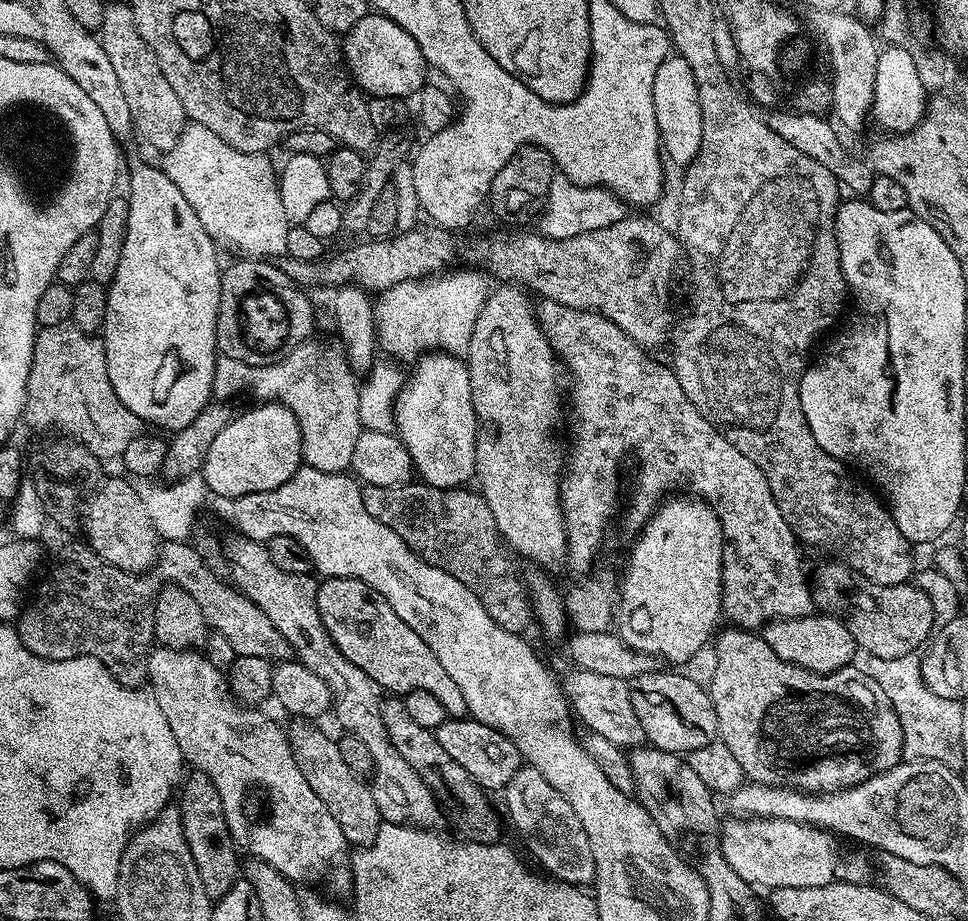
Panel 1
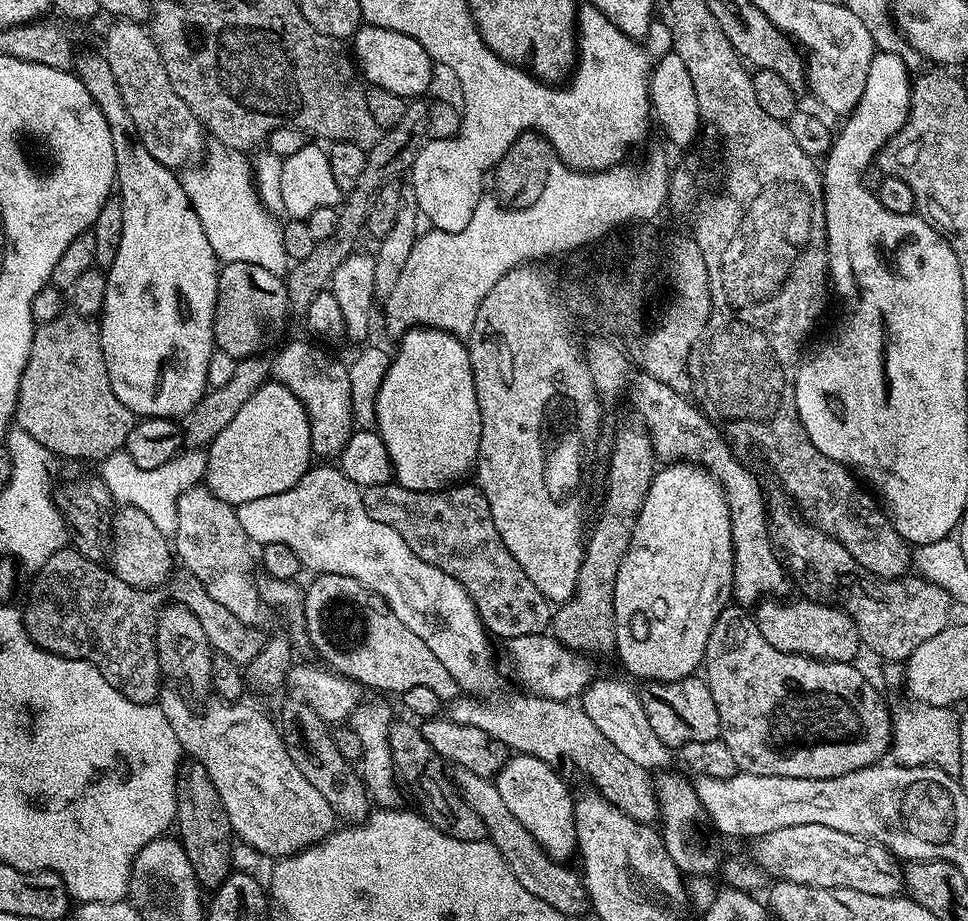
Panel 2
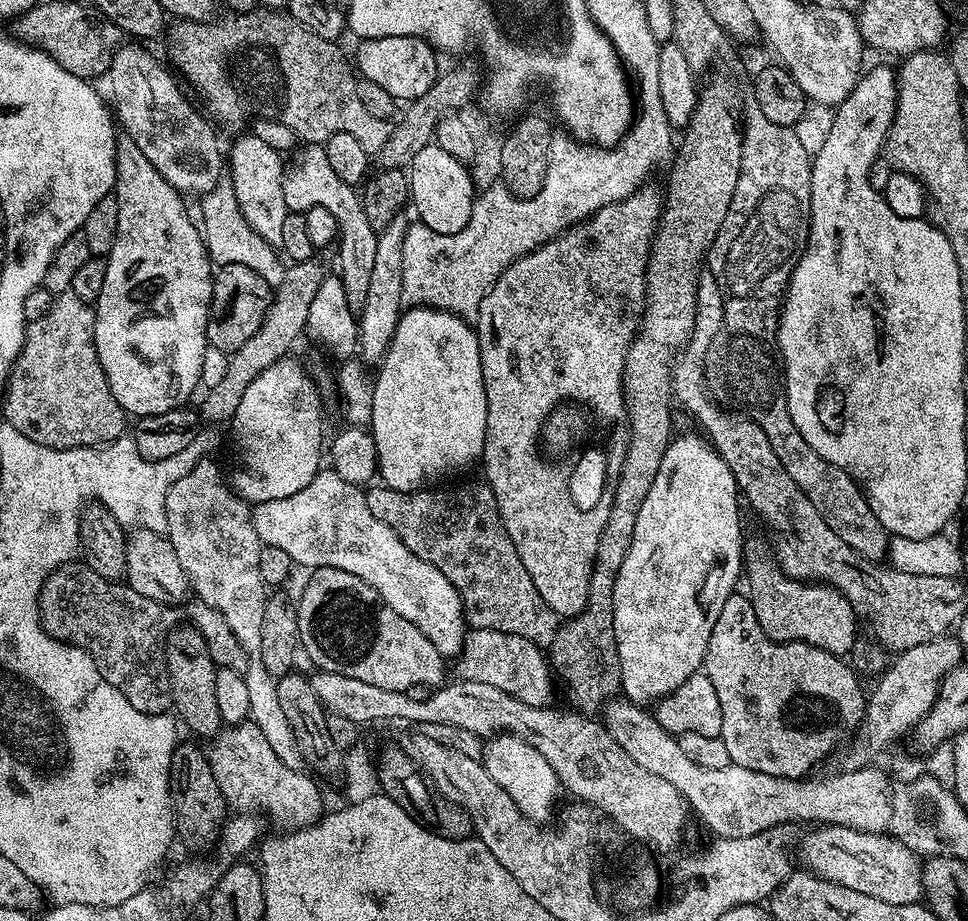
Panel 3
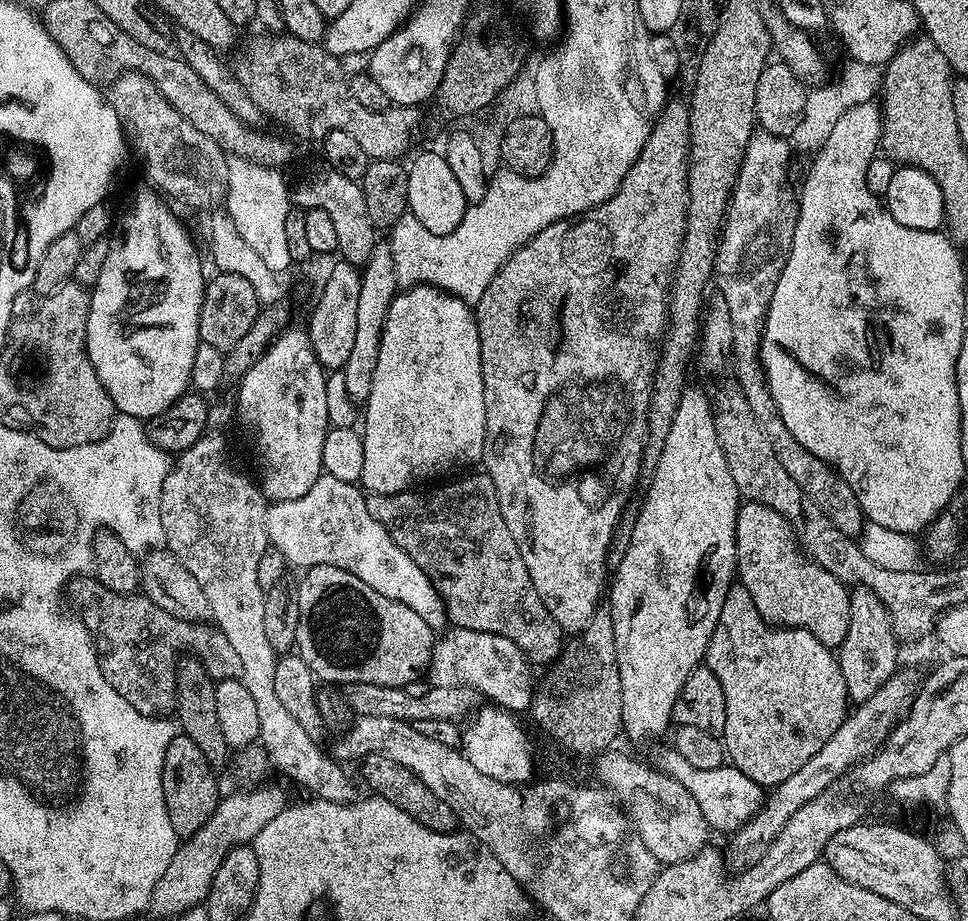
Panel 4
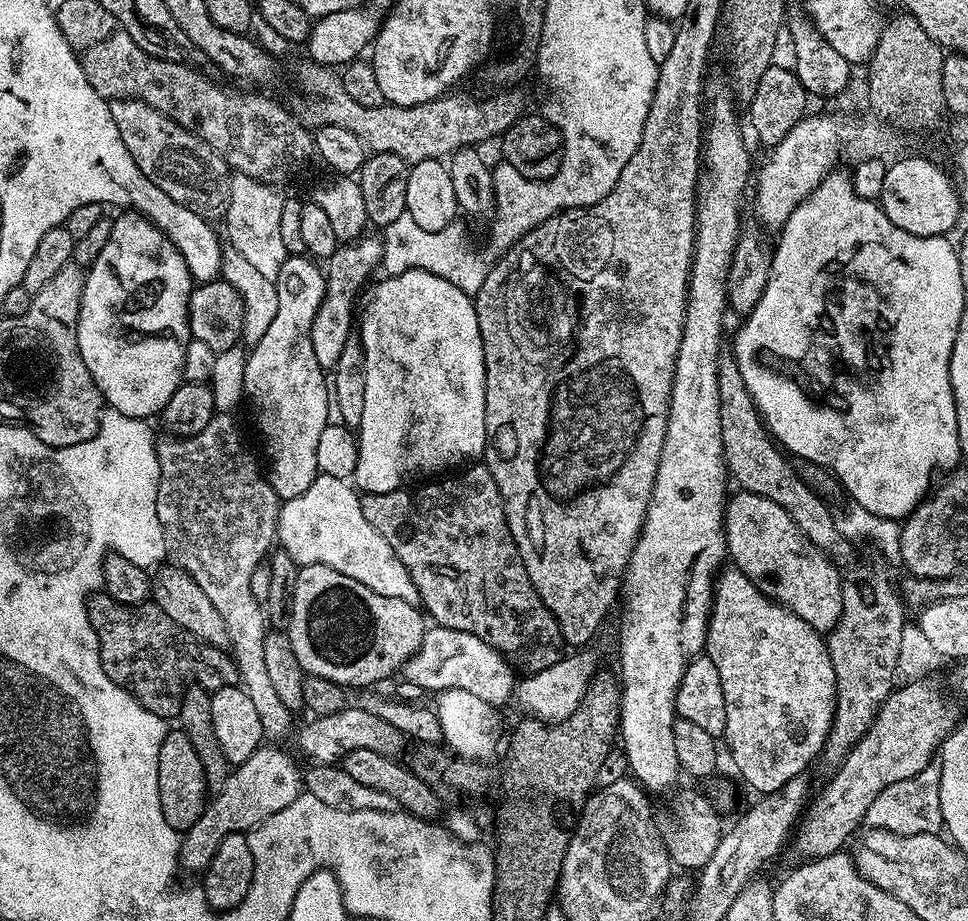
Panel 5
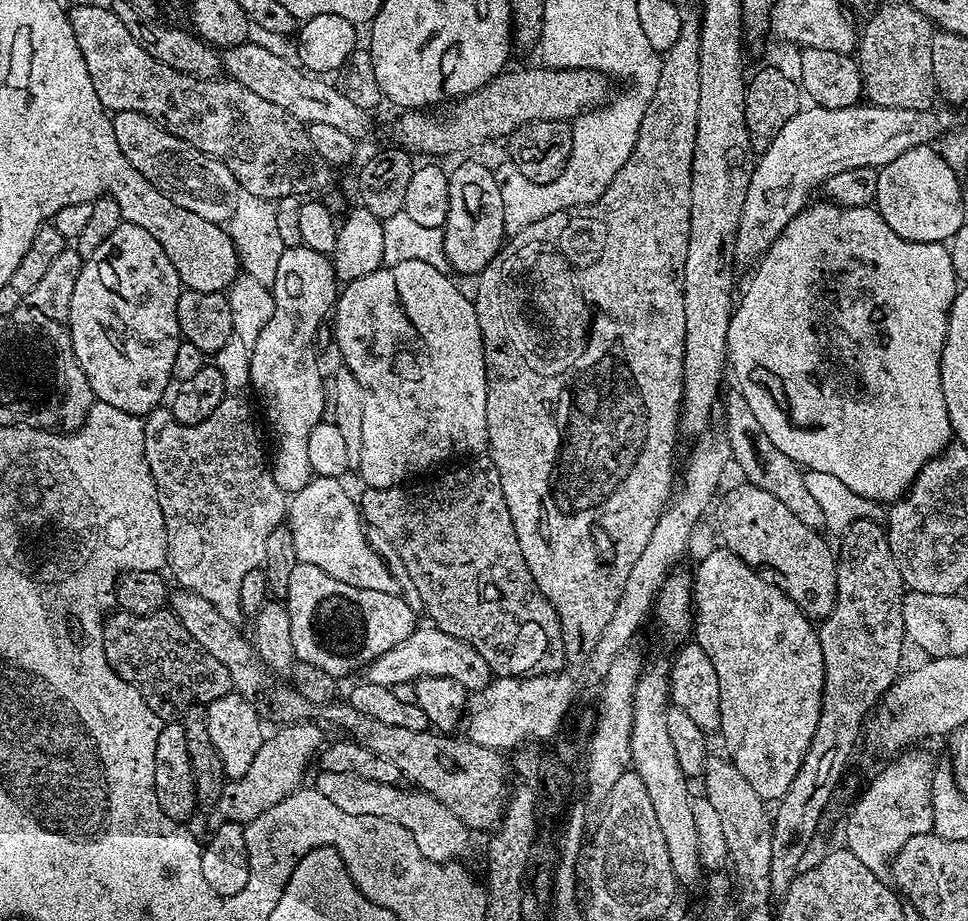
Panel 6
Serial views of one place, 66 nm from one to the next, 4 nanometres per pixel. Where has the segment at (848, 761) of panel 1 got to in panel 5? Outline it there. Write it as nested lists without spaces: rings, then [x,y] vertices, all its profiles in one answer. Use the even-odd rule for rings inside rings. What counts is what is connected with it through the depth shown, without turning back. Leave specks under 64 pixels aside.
[[[728,567],[716,578],[704,652],[722,678],[722,695],[726,698],[723,739],[728,740],[732,764],[756,794],[765,794],[778,791],[795,776],[805,775],[809,771],[808,763],[811,760],[813,763],[824,751],[836,709],[834,666],[821,633],[802,622],[798,614],[764,596],[740,568]]]

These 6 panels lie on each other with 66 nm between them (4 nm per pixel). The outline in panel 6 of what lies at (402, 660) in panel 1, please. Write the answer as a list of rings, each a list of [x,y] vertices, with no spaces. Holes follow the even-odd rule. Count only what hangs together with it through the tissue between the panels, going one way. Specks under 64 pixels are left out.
[[[299,562],[290,574],[286,603],[290,614],[290,638],[294,638],[297,661],[310,662],[310,666],[318,666],[337,678],[348,676],[359,668],[360,671],[367,669],[379,656],[386,654],[386,650],[394,650],[394,646],[406,642],[418,627],[416,610],[404,601],[403,595],[395,591],[362,590],[358,586],[349,586],[346,582],[338,582],[338,578],[330,578],[330,574],[318,570],[318,566]]]

